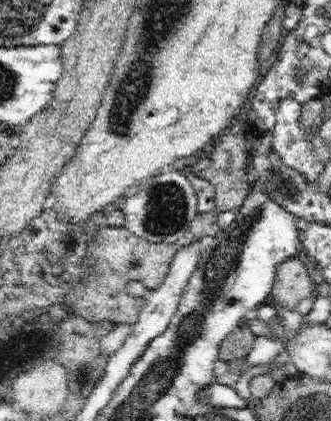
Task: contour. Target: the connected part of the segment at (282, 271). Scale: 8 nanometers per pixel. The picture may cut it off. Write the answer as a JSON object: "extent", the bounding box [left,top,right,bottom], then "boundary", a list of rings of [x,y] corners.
{"extent":[270,260,315,310],"boundary":[[[286,260],[277,268],[270,298],[280,306],[296,310],[302,300],[309,298],[315,290],[315,283],[310,278],[302,260]]]}

